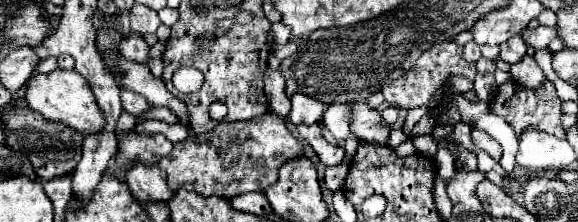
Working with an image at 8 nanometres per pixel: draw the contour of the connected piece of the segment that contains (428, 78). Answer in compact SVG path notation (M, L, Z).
M442 42L442 44L432 46L432 50L426 50L416 60L416 66L412 66L412 70L408 70L408 74L402 74L398 80L386 84L382 88L382 92L384 92L386 102L392 106L400 106L400 108L426 106L434 98L434 94L440 92L440 88L446 84L446 78L452 74L462 74L462 76L474 80L476 66L462 58L462 46L458 46L454 42Z

